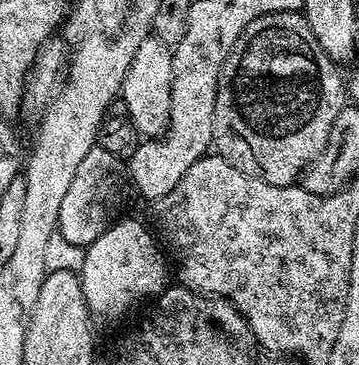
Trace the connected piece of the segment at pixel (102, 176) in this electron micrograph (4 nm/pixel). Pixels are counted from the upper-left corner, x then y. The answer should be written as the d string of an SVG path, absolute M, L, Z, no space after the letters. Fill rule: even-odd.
M94 145L83 157L79 169L75 169L75 178L63 196L63 205L59 205L59 221L57 222L57 234L67 237L71 245L79 245L88 248L97 237L104 233L115 222L117 206L121 203L121 179L123 183L123 163L115 157L115 153L107 153L107 149Z

